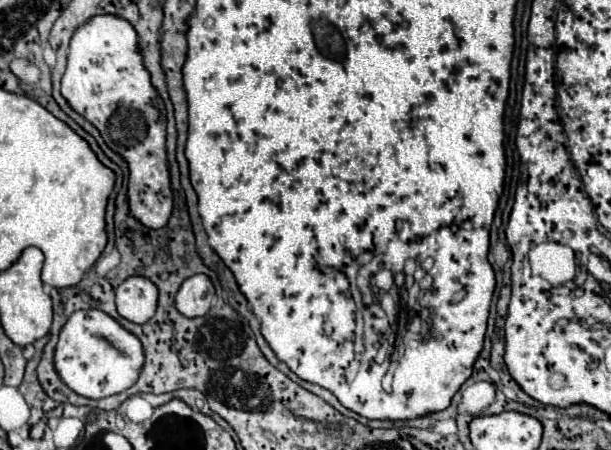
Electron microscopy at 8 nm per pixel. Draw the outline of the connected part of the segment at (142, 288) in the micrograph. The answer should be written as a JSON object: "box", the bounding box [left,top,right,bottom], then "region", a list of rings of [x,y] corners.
{"box":[117,275,159,323],"region":[[[141,275],[129,277],[117,287],[117,311],[133,323],[145,323],[155,315],[157,297],[159,289],[151,279]]]}

